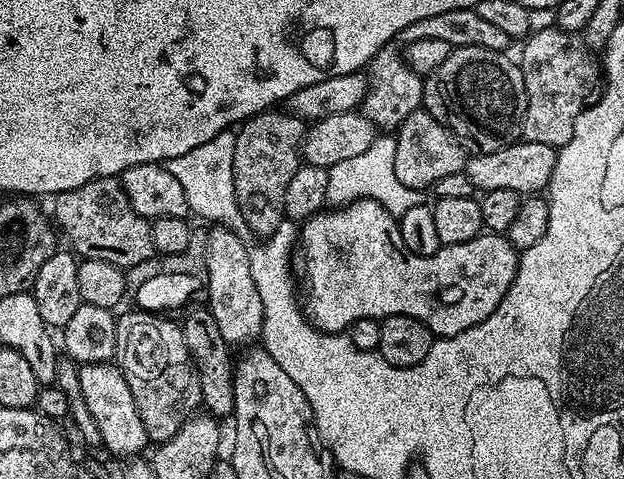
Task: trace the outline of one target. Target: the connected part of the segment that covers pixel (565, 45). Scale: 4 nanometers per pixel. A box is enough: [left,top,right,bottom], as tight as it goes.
[518,25,602,149]

